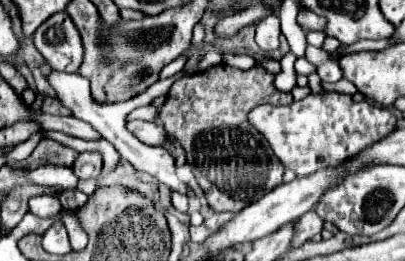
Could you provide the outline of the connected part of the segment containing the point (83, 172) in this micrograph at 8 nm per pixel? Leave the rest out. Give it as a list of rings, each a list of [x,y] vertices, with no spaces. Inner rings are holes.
[[[80,152],[76,162],[72,164],[72,172],[78,180],[90,180],[96,178],[102,170],[102,156],[98,152]]]

